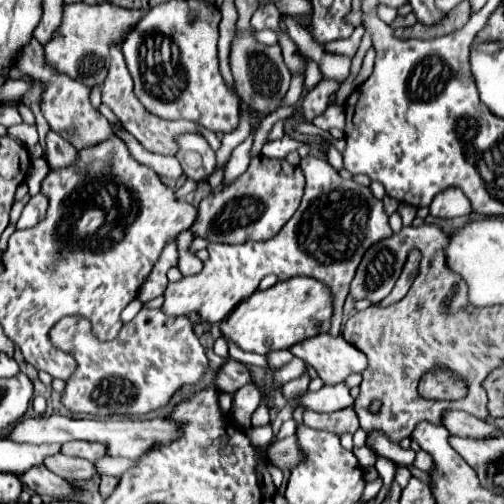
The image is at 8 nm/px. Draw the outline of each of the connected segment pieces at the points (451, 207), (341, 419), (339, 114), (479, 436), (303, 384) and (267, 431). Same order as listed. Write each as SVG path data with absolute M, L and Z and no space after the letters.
M447 188L431 202L431 216L435 218L453 218L453 216L469 216L471 202L461 192L461 188Z
M345 408L345 410L339 410L339 412L331 412L331 414L319 414L319 412L313 412L313 410L305 410L303 422L309 428L327 430L327 432L333 432L337 436L343 434L343 432L353 434L359 428L359 420L357 420L353 408Z
M329 106L323 114L313 118L313 124L321 130L331 130L331 128L344 128L345 112L342 107Z
M459 410L447 412L447 416L443 418L443 426L447 426L447 430L455 436L467 436L475 440L487 440L499 434L499 428L495 424Z
M303 374L303 376L299 376L299 378L291 380L291 382L287 382L287 384L281 388L283 398L285 398L285 400L297 400L303 392L307 392L309 380L311 380L311 378L309 378L307 374Z
M270 423L267 424L267 426L253 428L253 430L251 430L251 446L253 446L253 448L267 448L267 444L271 442L273 436Z

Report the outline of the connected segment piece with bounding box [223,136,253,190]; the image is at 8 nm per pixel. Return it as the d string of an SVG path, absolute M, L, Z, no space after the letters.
M249 136L243 144L239 144L235 150L233 150L233 154L231 154L231 158L229 158L229 162L227 162L227 166L225 166L225 174L223 174L223 190L225 188L229 188L229 184L233 184L233 180L241 174L241 172L245 172L247 170L247 164L249 164L249 148L251 148L251 144L253 144L253 136Z

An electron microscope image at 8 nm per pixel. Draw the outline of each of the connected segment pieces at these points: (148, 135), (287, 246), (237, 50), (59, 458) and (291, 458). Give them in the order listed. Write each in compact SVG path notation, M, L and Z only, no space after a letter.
M113 42L109 46L109 54L111 54L111 66L109 66L109 72L107 72L107 78L103 82L103 104L107 104L123 122L123 126L127 128L129 134L133 134L141 146L149 152L157 152L157 154L171 154L171 146L175 146L175 136L187 132L187 130L199 130L211 144L213 150L219 150L221 148L221 140L215 136L215 134L207 134L205 130L201 130L197 124L191 124L187 120L179 120L179 122L169 122L169 120L163 120L163 118L157 118L153 114L149 114L143 104L139 104L139 100L135 98L133 94L133 80L127 72L127 66L125 66L125 60L123 60L123 54L121 54L121 48L117 42Z
M305 156L301 160L305 174L305 194L301 206L293 218L283 226L279 234L269 240L243 242L243 244L209 244L209 260L203 262L203 270L193 276L183 276L177 282L169 282L165 290L163 312L169 316L199 314L205 322L221 322L241 300L257 290L259 282L267 274L277 274L279 280L293 276L311 276L327 284L333 298L331 334L341 334L343 302L349 294L349 282L369 246L391 236L383 202L377 200L369 188L343 180L337 170L317 156Z
M253 30L245 32L245 34L237 32L231 42L229 64L231 64L231 72L233 72L233 80L235 80L235 92L251 110L261 112L261 114L273 114L279 110L279 106L289 90L291 74L283 62L281 48L277 44L263 46L263 44L255 42Z
M57 454L45 460L45 466L63 476L65 480L91 480L93 476L97 476L95 464L83 458L75 458L75 456L65 456L65 454Z
M295 436L281 438L267 450L267 464L279 470L295 466L295 460L299 460L299 448L295 444Z

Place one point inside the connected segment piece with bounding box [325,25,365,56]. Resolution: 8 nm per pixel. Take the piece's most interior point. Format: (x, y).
(349, 46)

